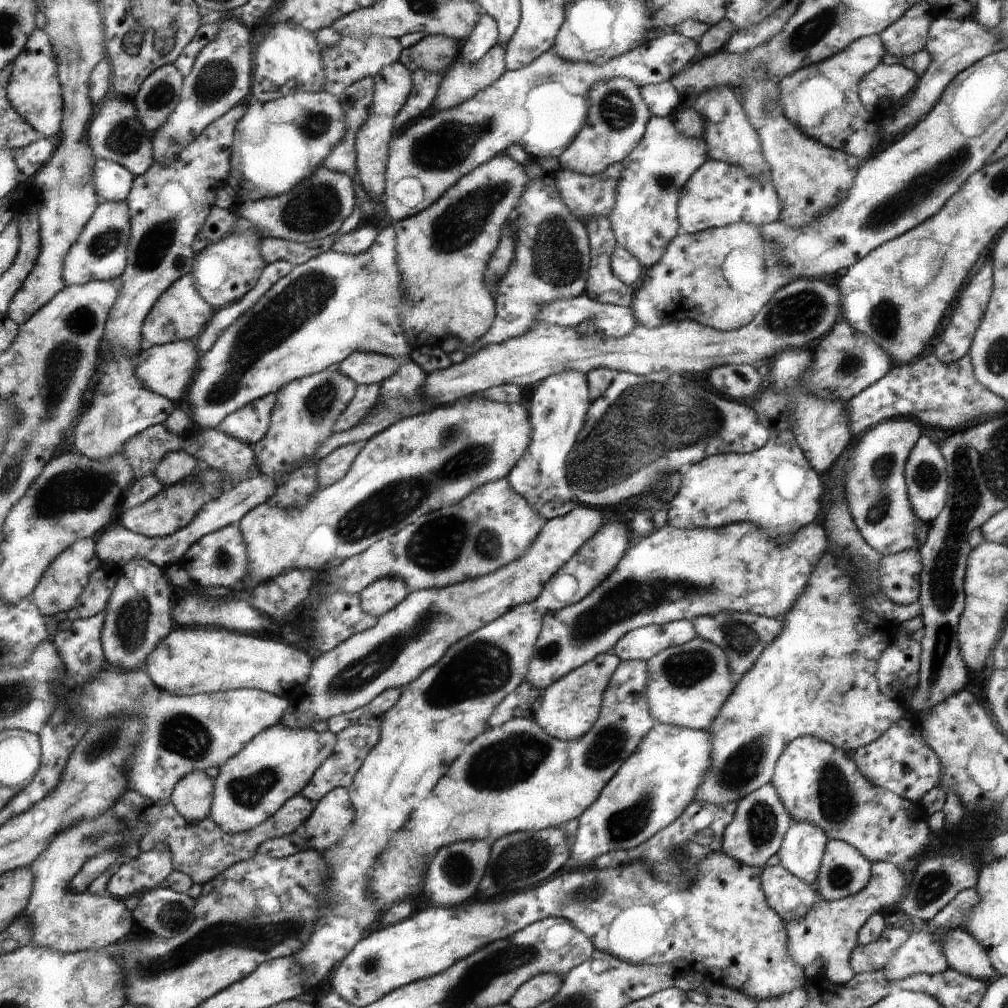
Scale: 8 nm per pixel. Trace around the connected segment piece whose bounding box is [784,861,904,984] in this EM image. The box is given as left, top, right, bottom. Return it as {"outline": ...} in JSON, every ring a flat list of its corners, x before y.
{"outline":[[879,861,873,864,870,884,857,894,840,900,818,898,810,910,796,920,784,922,789,940,789,953,792,960,803,971,808,965,820,963,820,976,826,976,832,984,848,984,853,980,852,952,858,945,860,930,868,922,870,914,880,913,886,906,894,906,904,892,902,872,894,864]]}

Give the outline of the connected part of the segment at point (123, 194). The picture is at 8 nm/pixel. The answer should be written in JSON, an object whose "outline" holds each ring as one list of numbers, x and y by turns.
{"outline":[[98,159,94,180,102,202,129,200,136,175,123,164,108,159]]}

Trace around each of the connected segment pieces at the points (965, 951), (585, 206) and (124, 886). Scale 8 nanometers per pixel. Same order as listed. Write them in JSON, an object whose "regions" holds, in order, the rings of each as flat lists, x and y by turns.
{"regions":[[[961,928,948,930,942,936,942,954,949,961,949,968,974,980,987,983,999,976,994,968,988,952,980,946,980,942]],[[622,163,613,164,597,175,578,174,557,170,555,178,562,202,580,221,596,216,610,216,617,202,617,184,620,182]],[[170,850,142,851,136,859,124,863,114,874,109,884,111,896,129,899,143,895,162,886,174,872,174,855]]]}

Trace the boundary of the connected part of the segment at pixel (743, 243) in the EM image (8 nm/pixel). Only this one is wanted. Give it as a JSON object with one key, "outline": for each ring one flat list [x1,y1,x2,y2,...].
{"outline":[[740,222,696,234,680,231,677,238,666,247,664,258,644,270,641,284,634,290,630,307,637,323,653,329,671,321,696,320,706,328,735,331,752,322,754,316,770,302,780,288,796,279,796,276,790,274,790,268,780,264,758,294,740,294,726,284,720,268,726,254,730,254,734,248,746,248,750,244,760,246,764,242,764,238,760,236,760,228,762,226]]}

